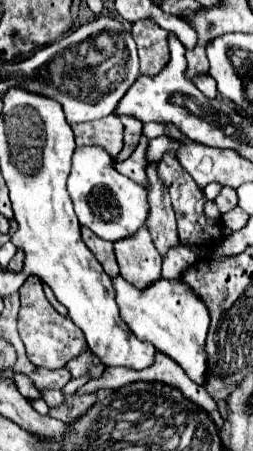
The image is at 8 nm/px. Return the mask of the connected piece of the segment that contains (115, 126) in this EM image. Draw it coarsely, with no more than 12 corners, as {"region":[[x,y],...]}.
{"region":[[114,114],[72,125],[76,145],[102,145],[112,157],[124,147]]}

